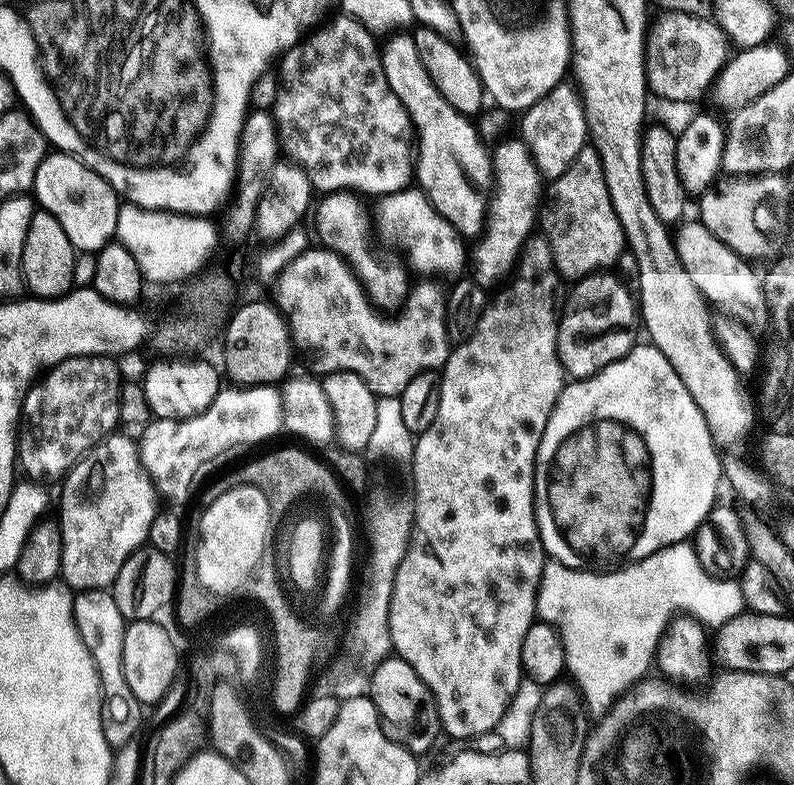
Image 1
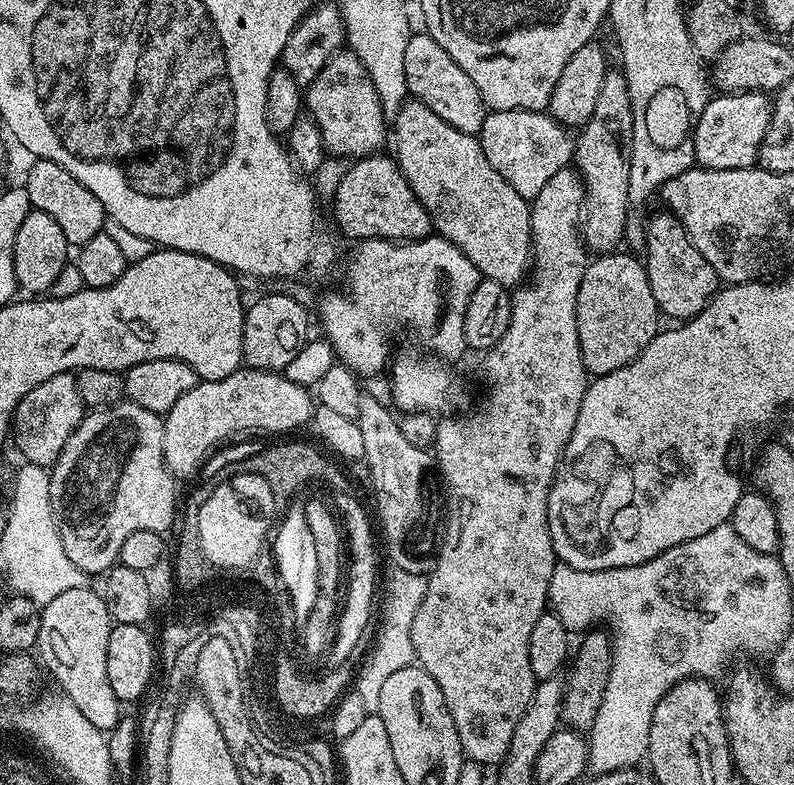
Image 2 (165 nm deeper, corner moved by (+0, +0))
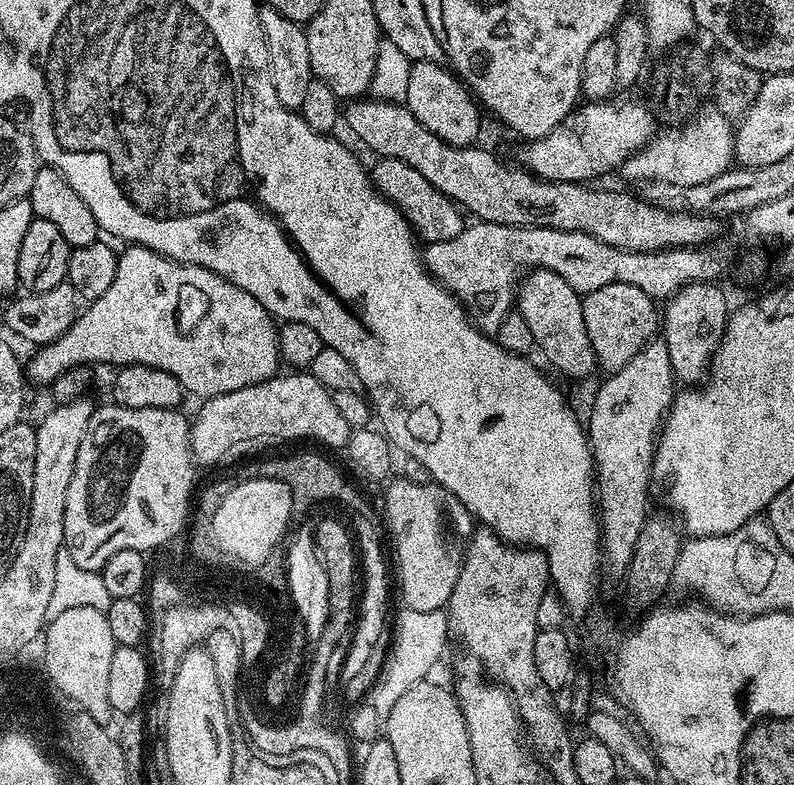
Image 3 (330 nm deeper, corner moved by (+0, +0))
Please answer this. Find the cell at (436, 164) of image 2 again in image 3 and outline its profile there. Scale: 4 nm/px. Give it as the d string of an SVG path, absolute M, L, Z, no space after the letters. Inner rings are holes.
M545 268L529 272L518 285L518 311L522 314L522 318L526 318L530 331L534 333L536 348L539 351L544 351L545 358L554 367L566 376L573 376L576 380L590 375L598 368L594 346L590 344L590 334L586 334L586 318L582 318L583 305L581 293L576 292L574 286L570 286L570 282L566 282L566 278L562 278Z

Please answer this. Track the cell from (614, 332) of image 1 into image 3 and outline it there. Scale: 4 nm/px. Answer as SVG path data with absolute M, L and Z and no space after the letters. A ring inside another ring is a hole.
M614 282L610 286L602 286L602 290L587 293L583 301L582 318L586 318L586 334L590 334L596 363L601 369L605 368L605 373L611 374L622 370L657 335L657 301L638 290L638 286Z

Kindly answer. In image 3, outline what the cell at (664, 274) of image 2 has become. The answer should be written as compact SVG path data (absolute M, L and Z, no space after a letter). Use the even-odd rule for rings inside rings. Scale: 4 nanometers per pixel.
M713 281L692 283L682 287L665 303L662 310L662 341L667 346L675 379L685 384L699 383L709 367L710 357L715 355L728 324L730 307L725 294Z

